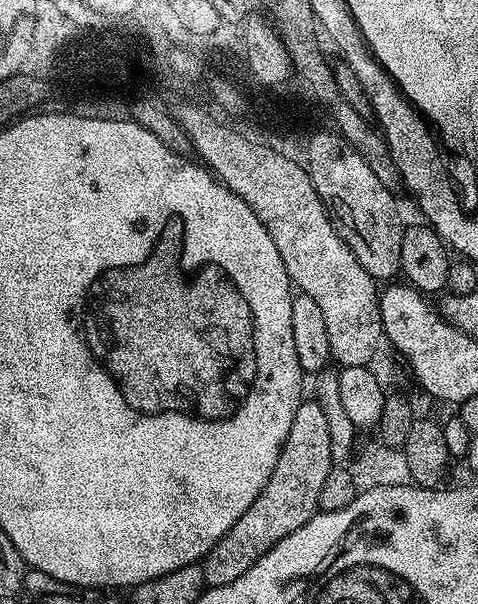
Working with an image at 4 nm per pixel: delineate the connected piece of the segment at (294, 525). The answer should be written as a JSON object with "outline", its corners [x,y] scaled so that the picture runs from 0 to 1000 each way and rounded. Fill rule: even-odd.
{"outline":[[[659,661],[632,662],[630,672],[617,680],[617,694],[609,694],[609,714],[600,714],[600,727],[588,735],[575,780],[567,780],[567,793],[559,793],[550,813],[542,813],[542,826],[533,826],[533,833],[525,833],[525,839],[517,839],[517,846],[500,853],[492,873],[483,873],[483,879],[475,879],[475,886],[467,886],[467,892],[458,892],[458,899],[450,899],[450,906],[441,906],[437,917],[418,930],[431,970],[473,969],[500,959],[500,952],[508,952],[508,945],[517,945],[525,932],[559,919],[559,912],[575,906],[584,892],[600,892],[609,879],[626,879],[626,873],[634,873],[634,866],[642,866],[642,859],[665,848],[667,813],[676,813],[676,800],[699,775],[692,720],[684,720],[684,694],[676,689],[674,675]]]}

